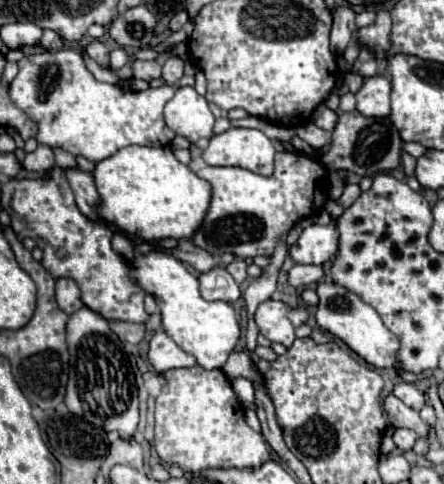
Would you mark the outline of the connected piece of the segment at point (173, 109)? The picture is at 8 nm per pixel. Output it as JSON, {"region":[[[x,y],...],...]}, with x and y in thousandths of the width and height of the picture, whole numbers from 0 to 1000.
{"region":[[[403,180],[390,205],[372,217],[372,254],[399,279],[439,295],[453,283],[480,283],[484,242],[475,238],[462,200],[435,180]]]}

